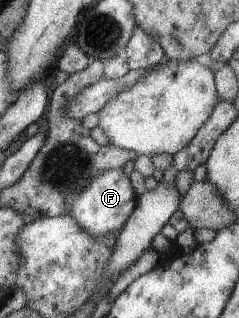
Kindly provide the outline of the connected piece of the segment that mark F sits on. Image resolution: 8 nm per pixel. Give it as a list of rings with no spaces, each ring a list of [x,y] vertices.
[[[105,169],[97,177],[93,177],[81,191],[77,191],[71,199],[67,199],[67,213],[71,219],[75,219],[83,231],[87,231],[93,237],[101,237],[107,233],[122,231],[127,219],[135,211],[136,196],[130,177],[122,169]]]

